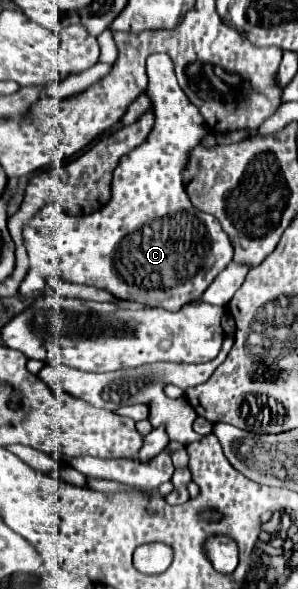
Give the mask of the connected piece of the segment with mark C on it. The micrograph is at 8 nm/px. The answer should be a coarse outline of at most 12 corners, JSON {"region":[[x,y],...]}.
{"region":[[149,55],[155,125],[89,217],[25,225],[45,279],[179,311],[231,263],[189,201],[209,133],[169,55]]}

